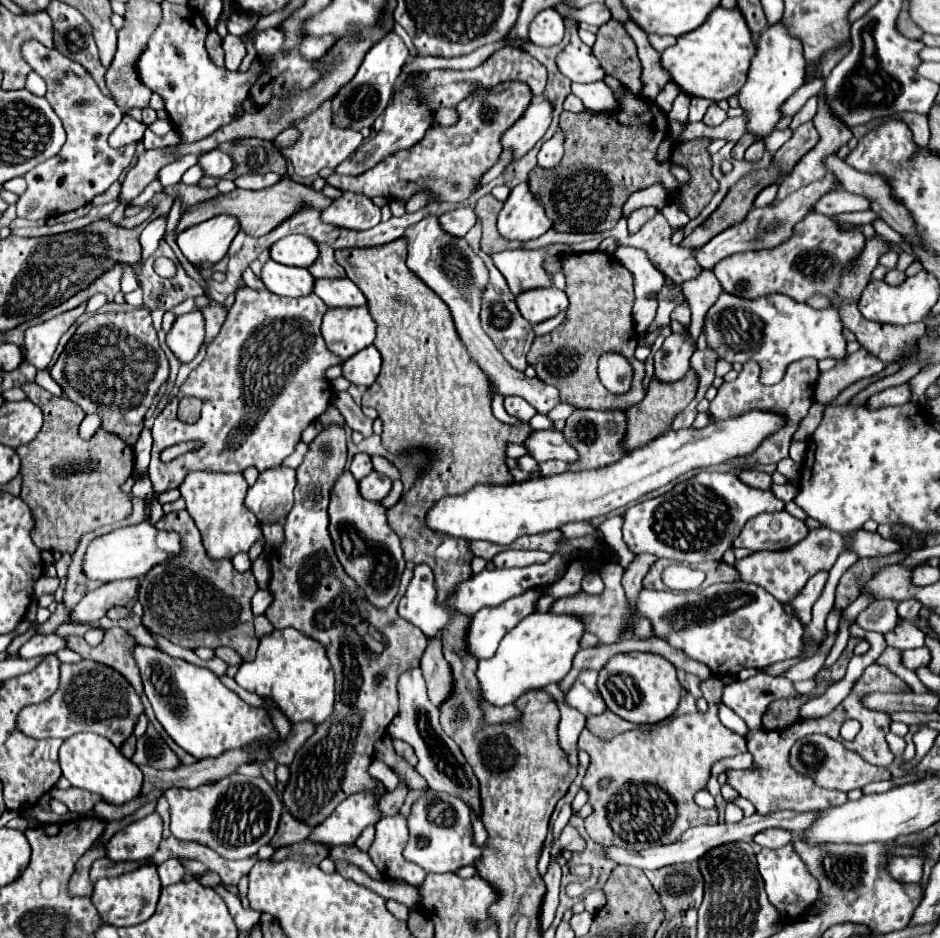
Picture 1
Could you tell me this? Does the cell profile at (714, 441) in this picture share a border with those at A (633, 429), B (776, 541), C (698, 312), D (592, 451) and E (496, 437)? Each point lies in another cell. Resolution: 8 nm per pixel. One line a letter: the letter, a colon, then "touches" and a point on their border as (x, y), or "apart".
A: touches (646, 442)
B: apart
C: apart
D: touches (581, 469)
E: touches (456, 494)

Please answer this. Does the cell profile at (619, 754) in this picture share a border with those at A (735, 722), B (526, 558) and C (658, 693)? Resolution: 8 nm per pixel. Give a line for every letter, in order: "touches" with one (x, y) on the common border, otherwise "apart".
A: touches (724, 724)
B: apart
C: touches (662, 721)

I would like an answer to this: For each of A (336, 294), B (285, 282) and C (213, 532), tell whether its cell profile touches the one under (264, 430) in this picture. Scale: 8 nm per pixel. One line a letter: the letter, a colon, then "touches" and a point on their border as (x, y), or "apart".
A: touches (321, 299)
B: touches (287, 296)
C: touches (207, 471)

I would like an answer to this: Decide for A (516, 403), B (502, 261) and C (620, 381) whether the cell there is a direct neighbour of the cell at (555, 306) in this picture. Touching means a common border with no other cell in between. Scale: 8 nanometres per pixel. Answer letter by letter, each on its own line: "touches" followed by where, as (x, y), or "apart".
A: apart
B: touches (534, 288)
C: apart

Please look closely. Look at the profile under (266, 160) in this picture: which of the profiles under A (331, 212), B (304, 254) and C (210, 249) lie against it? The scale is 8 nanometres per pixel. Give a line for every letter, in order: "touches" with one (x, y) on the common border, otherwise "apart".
A: apart
B: apart
C: apart

